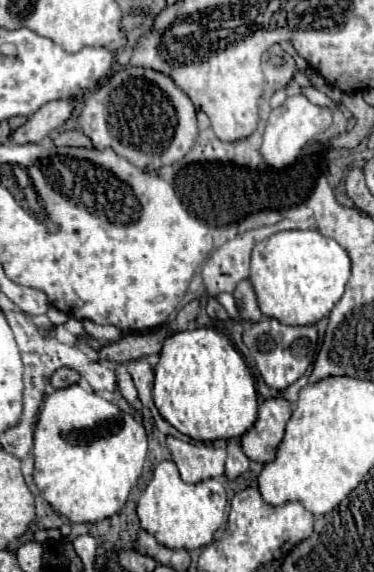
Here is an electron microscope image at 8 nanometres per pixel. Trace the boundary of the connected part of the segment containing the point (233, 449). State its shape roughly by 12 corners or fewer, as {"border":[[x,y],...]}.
{"border":[[228,443],[226,479],[248,471],[248,457],[236,443]]}

